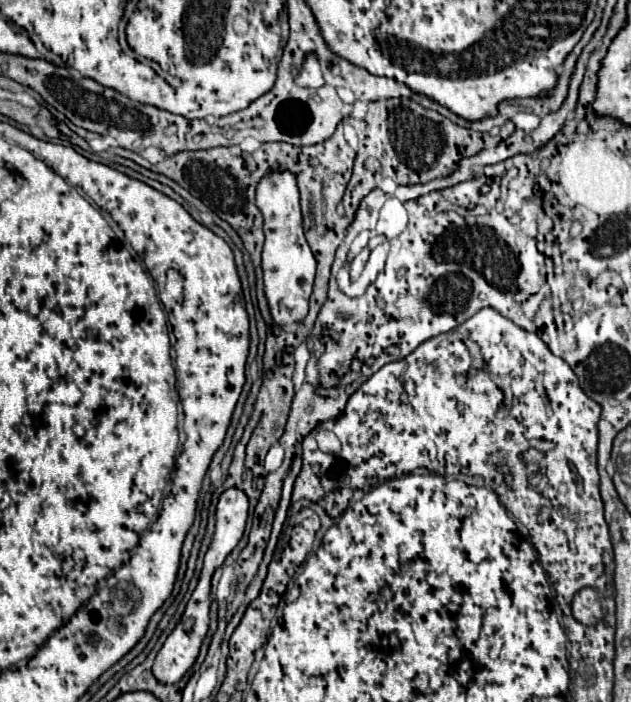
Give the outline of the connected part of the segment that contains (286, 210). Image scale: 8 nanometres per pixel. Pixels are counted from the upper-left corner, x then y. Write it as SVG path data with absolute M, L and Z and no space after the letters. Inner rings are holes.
M272 173L258 183L256 205L264 215L264 251L262 251L262 269L264 269L264 293L276 323L296 323L302 321L308 313L308 299L314 285L316 261L310 251L310 245L304 237L302 215L298 203L298 187L292 173Z

